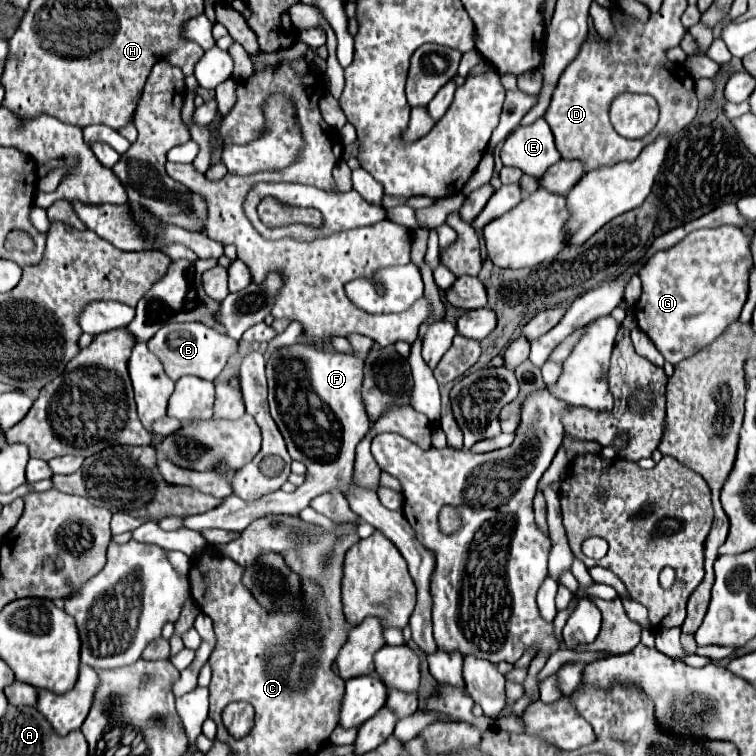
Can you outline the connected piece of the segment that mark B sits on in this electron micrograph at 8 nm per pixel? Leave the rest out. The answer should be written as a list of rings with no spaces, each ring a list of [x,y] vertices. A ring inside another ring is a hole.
[[[170,323],[164,325],[148,341],[148,349],[160,359],[166,375],[172,381],[178,381],[184,375],[214,381],[224,369],[228,357],[238,349],[238,341],[230,339],[228,335],[220,335],[218,331],[212,331],[212,327],[206,327],[204,323]]]

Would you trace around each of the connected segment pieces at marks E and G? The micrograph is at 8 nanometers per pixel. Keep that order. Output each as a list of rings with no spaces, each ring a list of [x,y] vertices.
[[[544,117],[528,127],[516,127],[506,137],[500,157],[504,165],[518,167],[532,177],[542,177],[550,165],[560,161],[560,153],[554,147],[554,135]]]
[[[738,227],[692,231],[674,247],[652,255],[640,271],[642,295],[634,305],[640,331],[650,337],[668,363],[676,365],[692,357],[738,319],[748,295],[750,267],[750,237]]]

